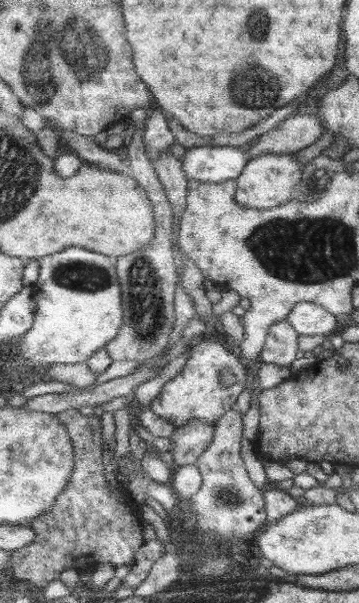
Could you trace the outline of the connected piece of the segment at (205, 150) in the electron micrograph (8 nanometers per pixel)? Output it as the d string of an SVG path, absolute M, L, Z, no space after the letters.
M210 145L186 149L181 161L190 182L221 183L236 180L250 158L243 148Z

